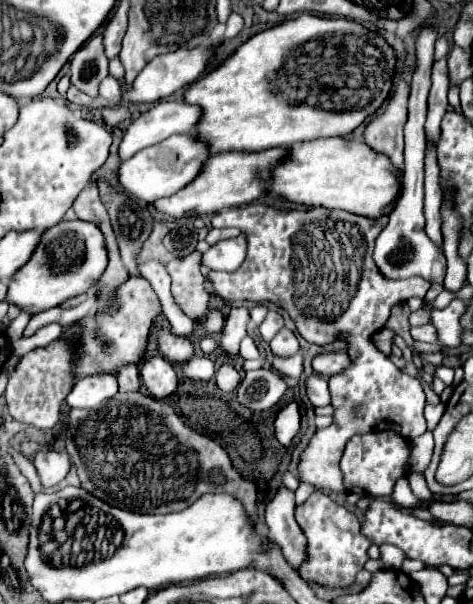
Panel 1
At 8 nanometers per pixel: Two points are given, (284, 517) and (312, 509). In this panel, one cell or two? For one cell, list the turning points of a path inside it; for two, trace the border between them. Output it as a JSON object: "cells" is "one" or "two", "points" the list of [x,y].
{"cells":"two","points":[[297,504],[295,518],[300,529],[304,532],[307,541],[307,560],[298,570]]}

